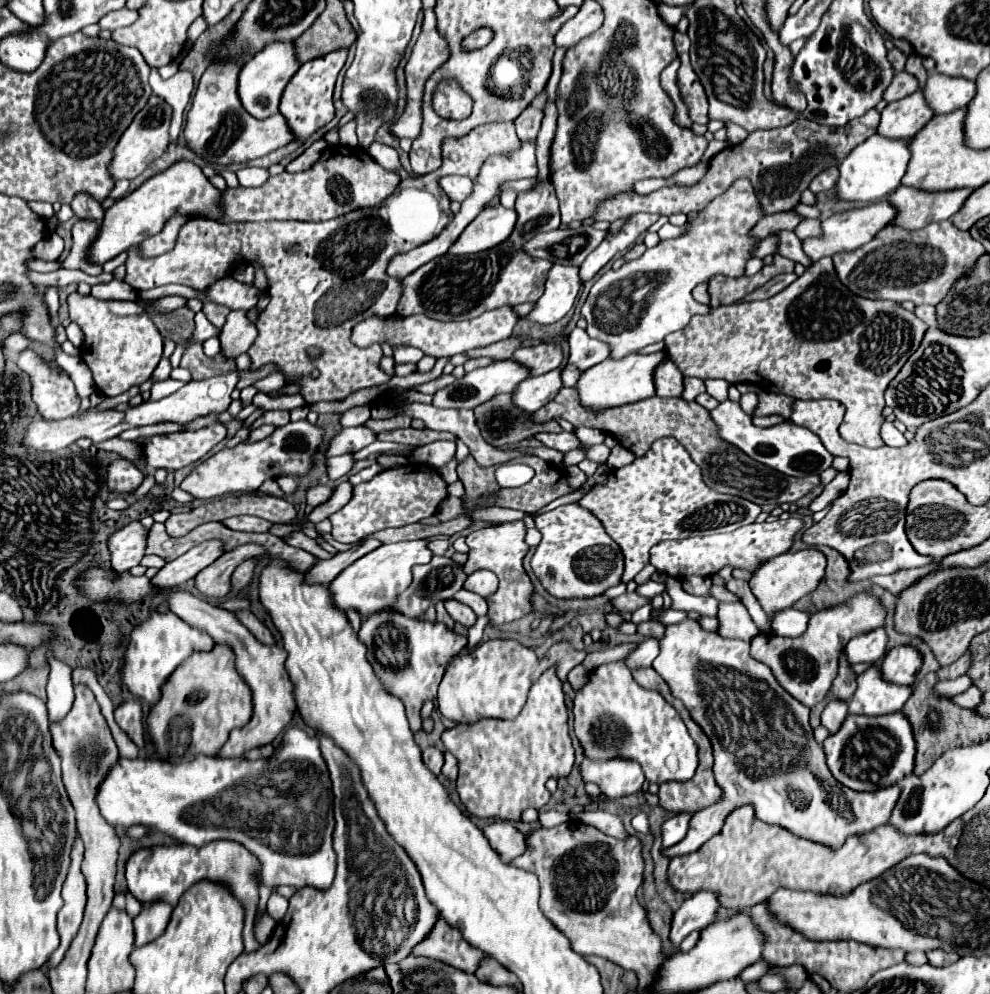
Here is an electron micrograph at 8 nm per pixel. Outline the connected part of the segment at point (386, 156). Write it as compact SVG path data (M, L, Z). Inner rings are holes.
M374 142L374 144L368 148L368 154L370 154L380 166L388 168L390 172L396 172L396 174L400 176L400 180L404 180L406 176L408 176L408 178L416 178L416 174L408 174L408 172L400 166L400 160L398 160L398 154L396 154L394 148Z

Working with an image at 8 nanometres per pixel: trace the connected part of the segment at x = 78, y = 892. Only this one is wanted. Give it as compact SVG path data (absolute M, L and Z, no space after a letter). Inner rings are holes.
M76 836L76 842L72 846L72 862L68 868L68 876L64 880L64 888L62 888L62 898L64 898L64 906L58 912L58 934L60 934L60 946L56 948L56 952L50 956L48 966L56 966L72 938L78 934L78 928L82 924L82 914L84 914L84 906L86 906L86 882L84 876L80 872L80 864L82 864L82 854L84 854L84 846L82 840Z

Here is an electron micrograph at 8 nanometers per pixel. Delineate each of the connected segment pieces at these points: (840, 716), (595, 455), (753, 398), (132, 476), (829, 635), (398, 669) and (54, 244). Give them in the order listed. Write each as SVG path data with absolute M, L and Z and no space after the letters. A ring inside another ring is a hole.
M832 700L822 712L822 726L830 734L836 734L836 730L840 730L846 716L848 716L848 704L840 700Z
M598 444L598 446L586 448L586 458L594 460L594 462L606 462L608 454L610 454L610 448L606 444Z
M748 392L742 394L740 398L740 406L744 408L744 412L748 412L749 415L752 415L756 406L758 404L758 395L754 392Z
M116 460L108 466L108 488L112 492L122 492L130 496L142 484L142 480L142 472L136 470L128 460Z
M858 592L844 604L818 610L810 616L808 630L798 638L780 638L774 634L758 634L752 640L752 656L770 666L780 686L804 706L812 708L826 698L832 680L838 674L838 660L848 644L858 634L866 634L886 624L886 608L870 592Z
M376 612L366 616L358 636L368 648L368 662L372 664L376 676L388 688L388 692L404 702L410 730L418 732L422 724L422 704L436 698L440 678L444 676L450 658L466 648L466 638L446 628L442 622L412 620L394 612Z
M50 234L34 246L34 258L40 260L58 260L64 250L64 240L58 234Z

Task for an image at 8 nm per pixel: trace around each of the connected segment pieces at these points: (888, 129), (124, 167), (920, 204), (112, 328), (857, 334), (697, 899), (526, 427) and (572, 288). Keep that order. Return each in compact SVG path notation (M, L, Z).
M922 88L908 98L886 104L882 112L884 116L880 120L878 132L888 138L912 138L934 116L922 94Z
M150 96L148 104L136 114L136 118L132 120L132 124L128 126L128 130L124 132L124 136L120 138L116 152L114 152L114 160L110 164L110 174L114 180L120 178L136 178L138 174L142 174L156 158L160 158L168 144L170 144L170 118L172 118L172 108L160 98L160 96Z
M900 186L888 198L888 202L892 202L896 210L900 210L894 224L908 230L918 230L930 222L948 220L962 208L970 194L972 190L948 190L948 194L928 194L926 190Z
M74 292L68 296L68 306L70 306L70 320L78 324L80 330L84 332L84 344L80 348L82 360L92 370L94 386L102 396L110 396L110 398L118 396L122 392L128 392L132 386L140 386L152 376L154 368L162 358L162 336L156 330L152 318L146 314L146 310L140 308L140 304L126 302L126 300L98 300L90 294L82 296Z
M820 258L776 296L760 302L712 308L710 314L694 316L686 328L668 334L664 342L668 358L684 376L696 376L702 380L722 378L732 384L748 382L766 392L784 392L798 400L838 400L846 408L840 436L860 446L880 448L884 444L880 438L880 426L884 422L884 392L906 360L918 350L926 330L928 326L920 318L896 302L866 300L852 294L840 284L832 258Z
M696 892L692 894L676 912L672 920L670 942L678 946L690 932L702 930L712 920L716 920L716 908L720 908L716 892Z
M496 394L496 398L476 406L474 414L476 424L480 424L482 438L496 448L516 444L538 432L562 430L558 422L532 422L532 414L524 414L524 410L514 406L512 394Z
M554 264L552 270L548 272L546 292L542 294L542 298L536 302L536 308L526 318L538 324L558 322L574 306L580 286L582 282L578 278L576 266Z

